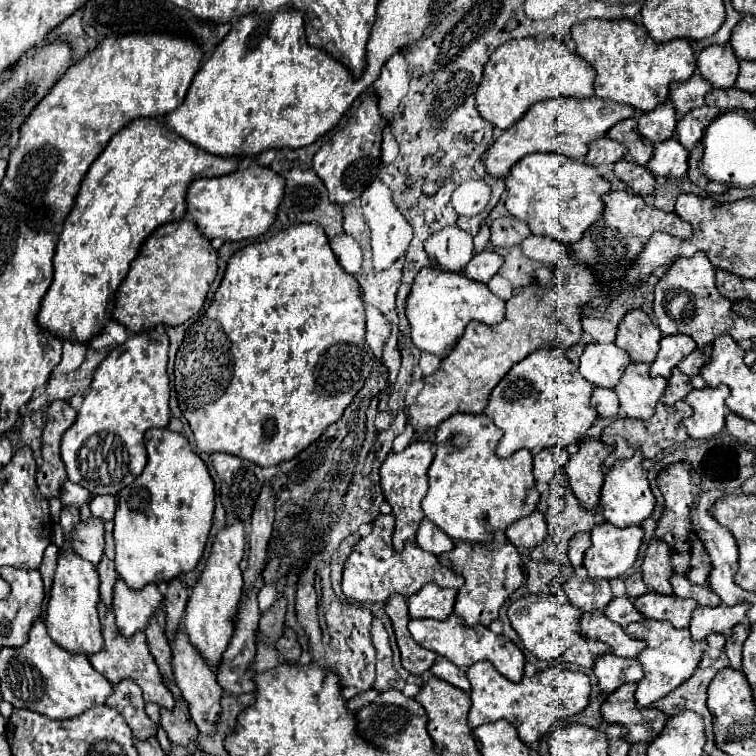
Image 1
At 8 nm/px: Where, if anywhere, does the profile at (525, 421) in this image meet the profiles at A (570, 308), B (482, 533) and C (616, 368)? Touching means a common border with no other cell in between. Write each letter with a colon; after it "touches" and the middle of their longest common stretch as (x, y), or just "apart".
A: touches (517, 363)
B: touches (500, 439)
C: touches (584, 377)

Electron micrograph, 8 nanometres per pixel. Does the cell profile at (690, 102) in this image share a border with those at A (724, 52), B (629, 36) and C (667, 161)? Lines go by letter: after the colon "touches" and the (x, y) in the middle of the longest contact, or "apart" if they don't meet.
A: touches (705, 79)
B: touches (679, 81)
C: apart

